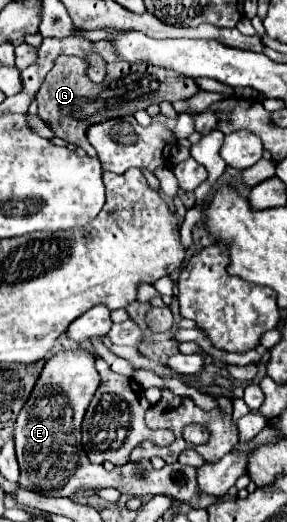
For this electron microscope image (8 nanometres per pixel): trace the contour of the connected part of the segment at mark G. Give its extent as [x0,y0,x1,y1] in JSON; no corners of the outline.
[36,41,198,156]

